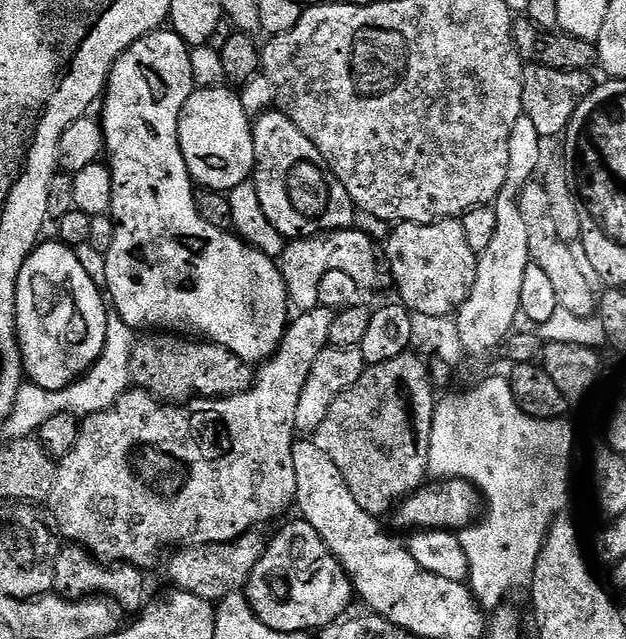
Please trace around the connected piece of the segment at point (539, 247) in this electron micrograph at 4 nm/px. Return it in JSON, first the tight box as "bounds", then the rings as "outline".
{"bounds":[518,182,596,317],"outline":[[[531,182],[523,186],[522,193],[518,195],[518,205],[520,218],[524,218],[524,227],[528,229],[528,254],[532,263],[540,266],[544,274],[548,274],[548,279],[552,281],[552,286],[556,290],[558,306],[571,314],[593,317],[596,312],[596,291],[583,279],[569,244],[561,241],[556,234],[548,206],[547,191],[544,190],[542,183]]]}

